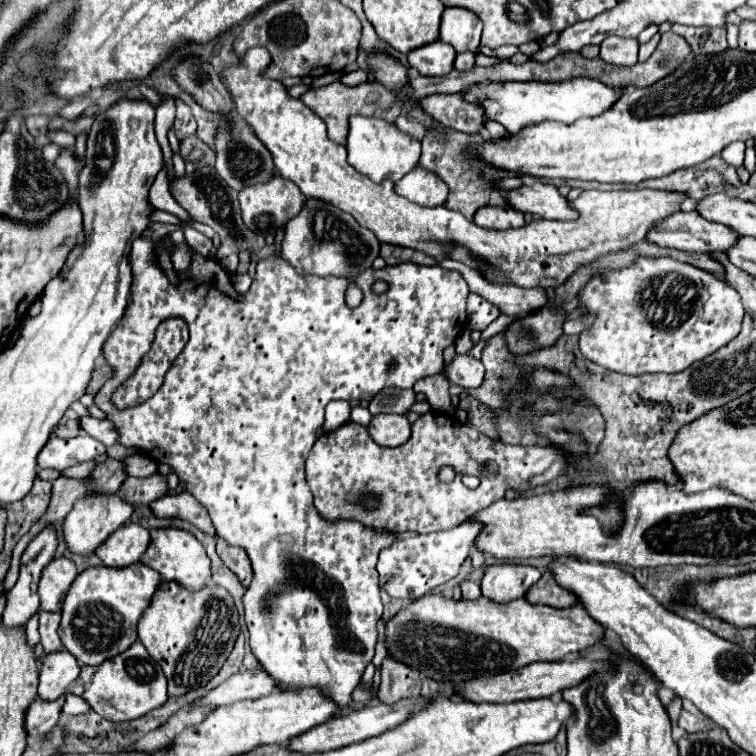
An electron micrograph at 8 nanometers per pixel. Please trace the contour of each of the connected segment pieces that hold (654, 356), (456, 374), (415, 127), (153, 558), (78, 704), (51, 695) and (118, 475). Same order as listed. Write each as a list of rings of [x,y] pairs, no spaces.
[[[638,257],[634,265],[606,271],[592,277],[588,285],[580,291],[580,303],[588,313],[596,313],[598,319],[590,329],[580,335],[580,351],[590,361],[618,373],[640,375],[640,373],[680,373],[692,363],[712,355],[720,347],[728,345],[740,333],[744,307],[740,295],[724,279],[706,273],[688,263],[674,261],[670,257]]]
[[[456,355],[450,367],[444,367],[444,373],[448,379],[464,389],[476,389],[484,381],[484,365],[482,361],[468,357],[468,355]]]
[[[400,115],[400,117],[396,119],[396,127],[398,127],[402,133],[406,133],[406,135],[410,135],[412,139],[418,139],[418,141],[426,135],[424,125],[418,123],[416,119],[410,119],[408,115]]]
[[[150,529],[152,545],[148,545],[148,553],[140,559],[144,565],[152,567],[166,581],[178,581],[188,589],[200,589],[210,583],[210,559],[202,547],[202,543],[190,533],[182,529]]]
[[[68,693],[66,695],[66,703],[64,703],[64,713],[70,713],[70,715],[80,715],[80,713],[84,713],[84,711],[88,711],[90,707],[88,707],[88,703],[82,699],[82,697],[76,697],[76,695],[72,695],[72,693]]]
[[[60,649],[60,653],[50,653],[42,659],[38,697],[44,701],[58,699],[66,687],[78,679],[78,675],[80,663],[66,649]]]
[[[106,459],[104,463],[96,465],[96,469],[92,471],[92,477],[94,477],[94,485],[90,491],[94,491],[94,493],[116,493],[120,489],[120,485],[124,483],[124,479],[128,477],[126,463],[116,461],[116,459]]]

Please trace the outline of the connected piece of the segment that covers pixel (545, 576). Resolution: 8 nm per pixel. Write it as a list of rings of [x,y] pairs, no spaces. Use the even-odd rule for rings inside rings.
[[[546,569],[542,573],[540,581],[528,589],[526,599],[534,605],[550,605],[550,607],[558,607],[558,609],[578,603],[578,597],[574,593],[568,593],[568,589],[564,589],[562,585],[556,585],[550,569]]]

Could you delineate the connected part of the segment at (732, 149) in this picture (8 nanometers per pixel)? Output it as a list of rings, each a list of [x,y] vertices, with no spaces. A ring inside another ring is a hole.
[[[732,143],[730,147],[726,147],[720,157],[726,161],[726,163],[732,163],[734,167],[742,167],[744,163],[744,143]]]

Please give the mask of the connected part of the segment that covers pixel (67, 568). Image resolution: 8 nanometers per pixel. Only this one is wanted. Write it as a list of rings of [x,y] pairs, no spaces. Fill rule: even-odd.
[[[66,557],[52,559],[44,567],[42,577],[40,577],[40,585],[38,585],[40,609],[60,611],[64,595],[76,575],[78,575],[78,571],[76,571],[76,565],[72,559],[66,559]]]

